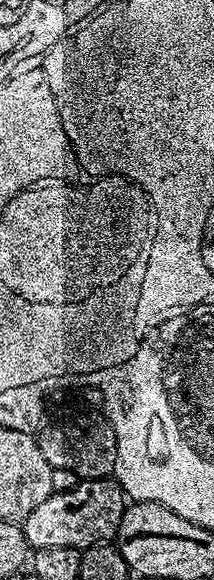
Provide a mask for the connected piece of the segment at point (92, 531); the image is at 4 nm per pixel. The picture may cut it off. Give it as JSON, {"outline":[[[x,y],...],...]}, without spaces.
{"outline":[[[112,479],[99,481],[77,480],[70,491],[51,493],[30,515],[24,518],[22,528],[33,550],[46,547],[70,547],[81,551],[92,545],[113,540],[126,508],[126,494]]]}

